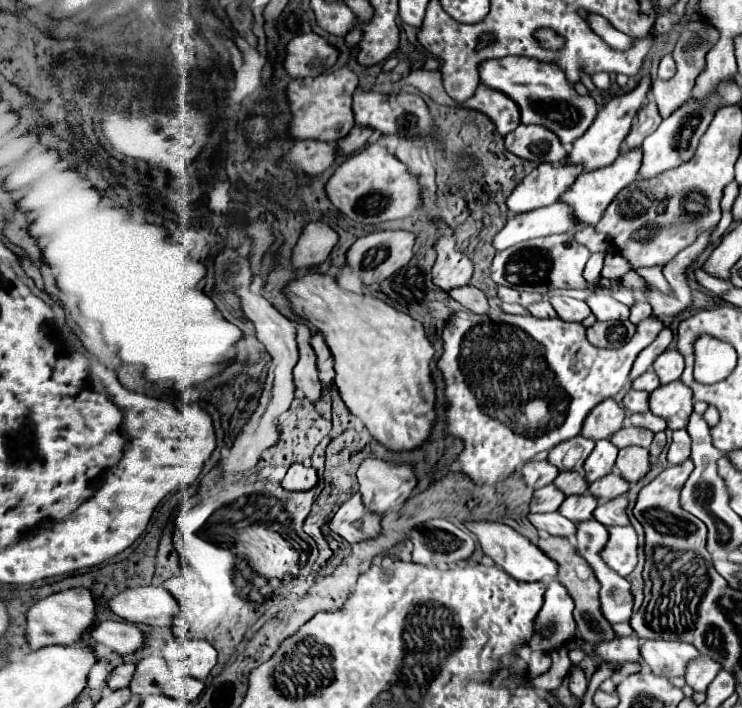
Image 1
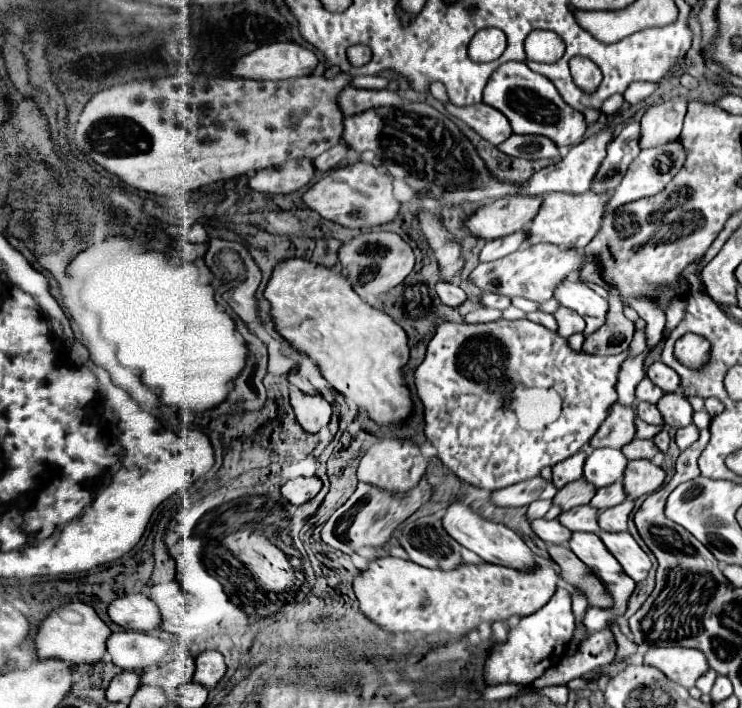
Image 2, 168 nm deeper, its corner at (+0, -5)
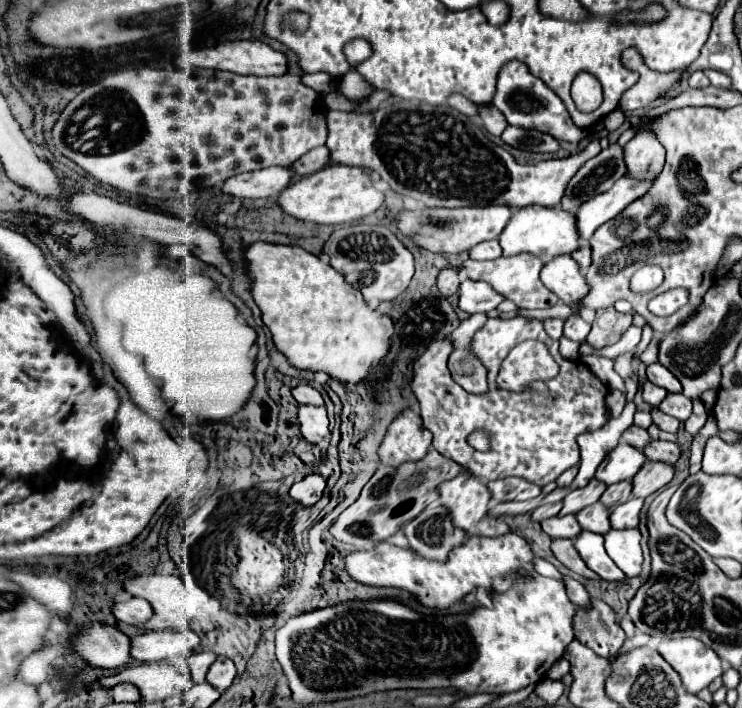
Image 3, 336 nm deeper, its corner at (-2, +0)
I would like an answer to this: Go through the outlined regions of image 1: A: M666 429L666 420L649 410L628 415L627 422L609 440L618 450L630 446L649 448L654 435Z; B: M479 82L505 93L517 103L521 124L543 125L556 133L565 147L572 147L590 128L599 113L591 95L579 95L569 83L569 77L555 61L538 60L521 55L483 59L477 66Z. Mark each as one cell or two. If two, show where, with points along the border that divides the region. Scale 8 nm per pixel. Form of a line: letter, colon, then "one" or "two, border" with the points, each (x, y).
A: two, border (626, 422), (636, 426), (643, 426), (655, 433)
B: one

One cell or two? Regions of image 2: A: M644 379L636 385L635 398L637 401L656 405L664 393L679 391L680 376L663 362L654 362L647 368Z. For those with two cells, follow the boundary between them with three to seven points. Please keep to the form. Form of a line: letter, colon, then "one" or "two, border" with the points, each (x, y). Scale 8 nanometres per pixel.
A: two, border (645, 374), (655, 384), (665, 392)

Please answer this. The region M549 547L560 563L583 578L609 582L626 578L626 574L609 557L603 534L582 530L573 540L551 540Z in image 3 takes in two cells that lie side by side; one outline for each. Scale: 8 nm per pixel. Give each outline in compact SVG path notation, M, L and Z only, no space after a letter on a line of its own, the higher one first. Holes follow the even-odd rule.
M582 530L573 542L581 560L584 560L584 564L597 573L601 580L615 582L626 578L626 574L609 557L603 534Z
M554 539L551 540L549 547L554 557L560 563L563 563L570 571L581 575L590 580L599 580L597 573L594 573L591 569L584 564L584 560L581 560L580 554L575 549L573 540L570 539Z

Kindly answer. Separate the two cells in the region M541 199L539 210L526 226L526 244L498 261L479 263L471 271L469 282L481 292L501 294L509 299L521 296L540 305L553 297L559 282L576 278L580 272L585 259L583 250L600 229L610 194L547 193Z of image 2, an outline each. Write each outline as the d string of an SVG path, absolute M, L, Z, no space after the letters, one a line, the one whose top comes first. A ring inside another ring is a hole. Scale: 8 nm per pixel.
M591 191L585 194L547 193L541 196L541 199L539 210L526 226L525 243L527 245L547 243L561 249L583 251L600 229L610 194L599 195Z
M547 243L525 244L515 250L514 253L508 254L498 261L479 263L471 271L469 282L477 286L481 292L501 294L509 299L521 296L540 305L553 297L555 287L563 279L576 278L584 259L585 253L583 251L561 249L561 247Z

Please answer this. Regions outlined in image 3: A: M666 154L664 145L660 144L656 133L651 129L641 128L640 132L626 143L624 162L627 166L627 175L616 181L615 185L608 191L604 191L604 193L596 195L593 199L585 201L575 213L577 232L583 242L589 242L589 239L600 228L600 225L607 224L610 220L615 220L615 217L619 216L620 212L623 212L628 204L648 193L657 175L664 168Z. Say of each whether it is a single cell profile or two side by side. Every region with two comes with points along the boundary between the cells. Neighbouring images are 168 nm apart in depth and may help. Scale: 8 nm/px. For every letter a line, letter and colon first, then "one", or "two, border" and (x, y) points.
A: two, border (627, 174), (639, 179), (648, 179), (650, 177), (655, 179)

